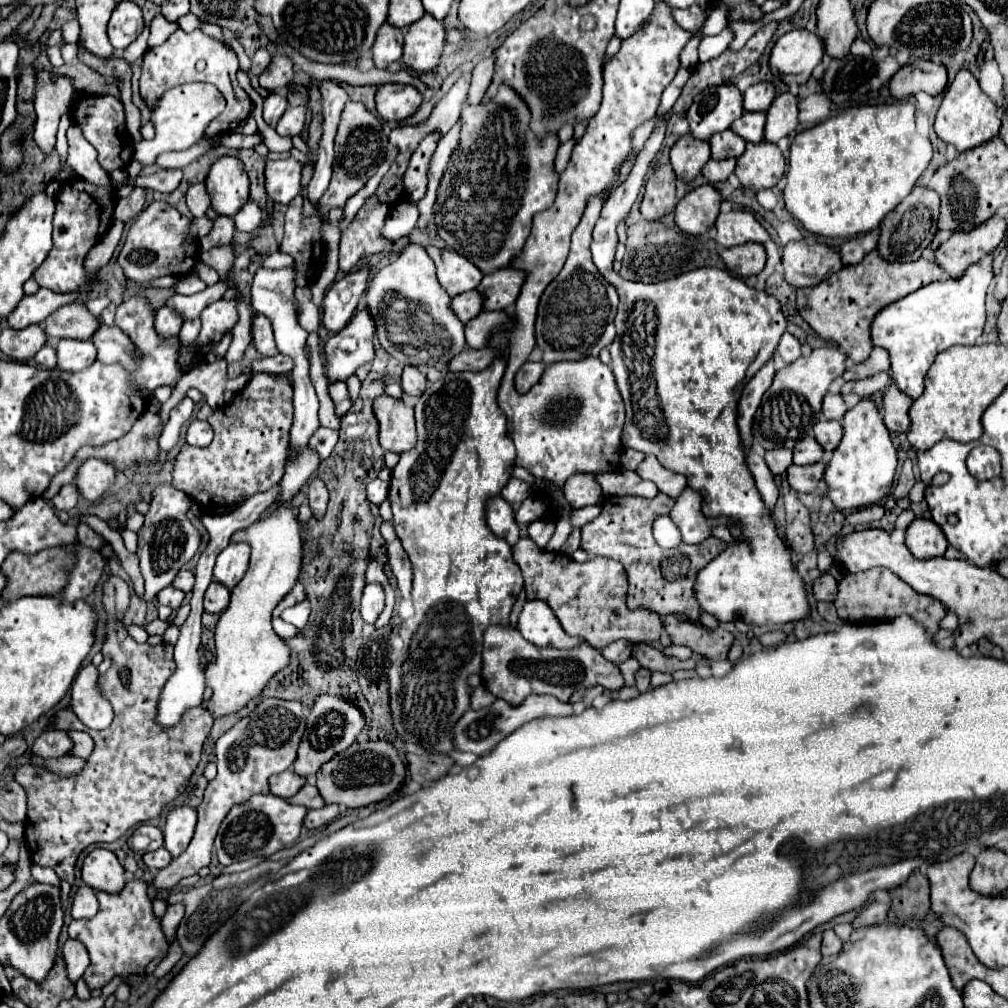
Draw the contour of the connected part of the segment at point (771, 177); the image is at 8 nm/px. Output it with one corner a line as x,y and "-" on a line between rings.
758,142
746,144
744,154
736,162
736,176
744,188
760,190
772,188
784,176
786,160
780,148
772,142

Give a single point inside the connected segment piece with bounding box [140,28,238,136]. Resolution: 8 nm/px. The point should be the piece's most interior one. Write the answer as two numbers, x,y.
186,56

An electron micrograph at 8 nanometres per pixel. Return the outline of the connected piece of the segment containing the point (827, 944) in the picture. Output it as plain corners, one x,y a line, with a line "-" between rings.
826,930
824,932
824,940
822,940
822,956
828,958
828,956
836,956
842,948
842,940
832,932
832,930

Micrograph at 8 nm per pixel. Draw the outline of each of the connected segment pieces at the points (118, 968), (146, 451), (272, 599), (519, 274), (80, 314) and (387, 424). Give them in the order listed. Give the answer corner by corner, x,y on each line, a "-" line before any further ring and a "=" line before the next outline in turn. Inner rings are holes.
130,876
120,894
112,896
98,892
100,910
94,918
70,922
70,938
80,940
90,954
90,966
82,976
90,990
104,988
116,976
122,980
128,980
130,976
146,976
146,966
154,958
168,954
168,944
162,934
160,920
152,914
152,902
146,894
146,888
148,884
144,880
=
144,412
144,414
136,420
136,424
132,426
132,430
130,430
128,434
124,434
122,438
118,438
118,440
114,440
114,442
108,442
108,444
104,444
104,446
84,446
84,448
80,448
78,454
76,454
76,458
70,462
70,466
66,466
64,470
60,470
60,474
50,482
50,486
44,490
42,498
44,498
44,500
52,500
52,496
60,490
60,486
72,482
74,476
76,476
76,472
78,472
78,468
80,468
80,464
82,464
86,458
92,458
92,456
112,462
118,470
124,470
124,468
134,466
134,464
140,464
140,462
142,462
142,464
154,464
154,460
156,460
156,456
158,456
158,436
160,436
160,420
158,420
158,416
152,414
152,412
=
298,448
296,454
286,458
280,490
274,498
274,510
266,518
254,522
250,528
238,530
231,536
232,542
248,542
252,546
252,556
246,576
232,588
230,604
216,624
216,662
214,666
206,666
206,686
212,688
212,698
202,700
200,706
208,710
214,720
226,718
246,708
250,700
262,694
270,678
290,664
290,648
272,630
270,620
272,610
294,588
300,576
300,572
294,572
294,554
302,556
302,536
296,508
290,506
290,500
306,490
308,480
318,466
320,456
314,448
=
502,268
492,274
486,274
476,290
486,294
486,306
484,310
506,310
512,308
520,288
526,280
524,270
514,270
514,268
=
72,302
58,308
54,314
46,318
46,344
56,348
59,339
74,338
74,340
88,340
100,328
100,320
88,312
82,302
=
378,396
374,400
376,418
380,422
380,446
388,452
408,452
416,446
414,410
398,398

